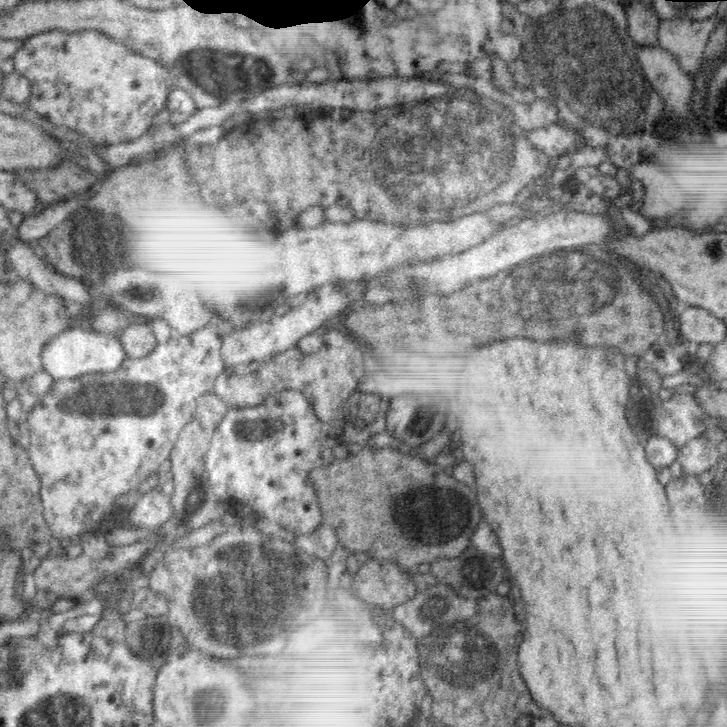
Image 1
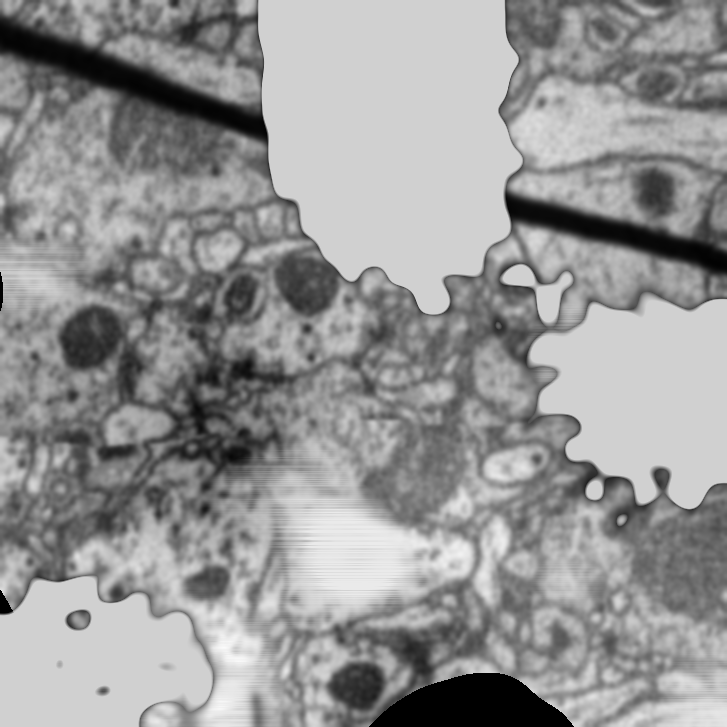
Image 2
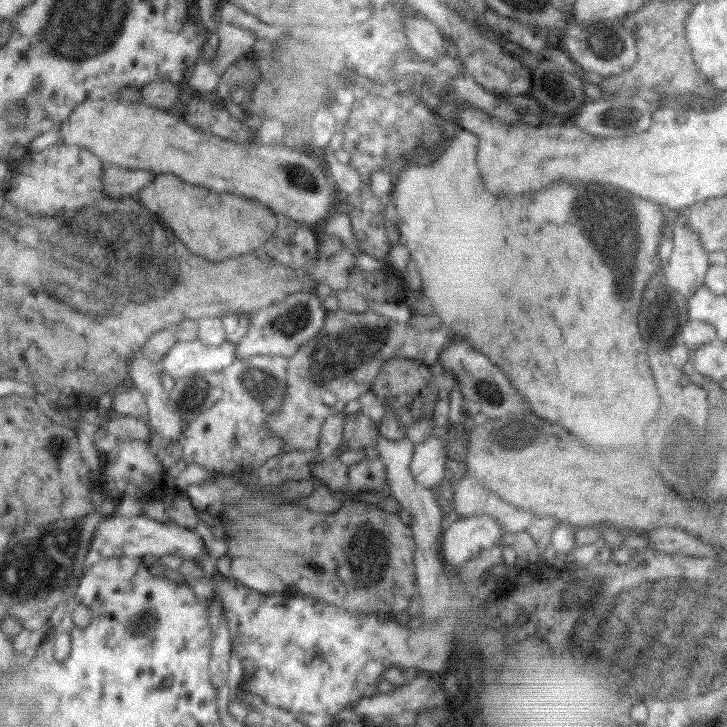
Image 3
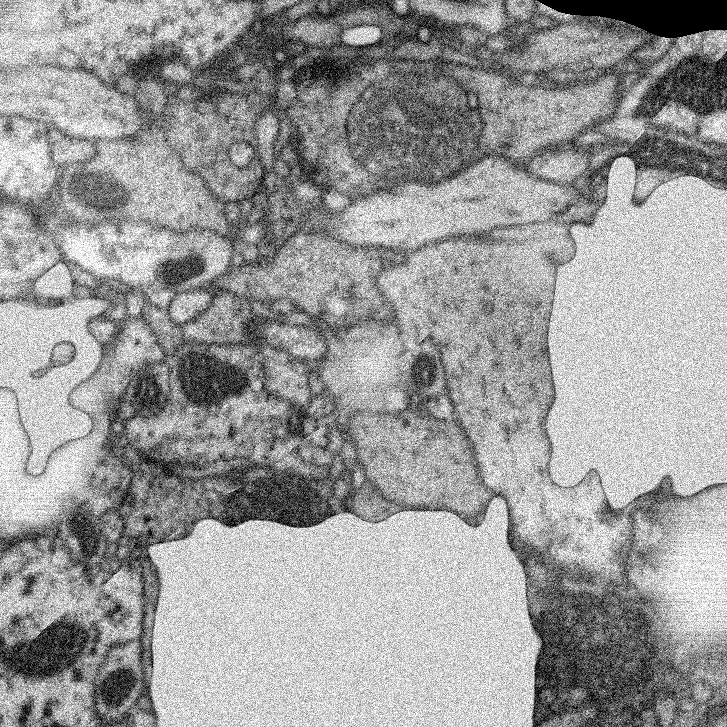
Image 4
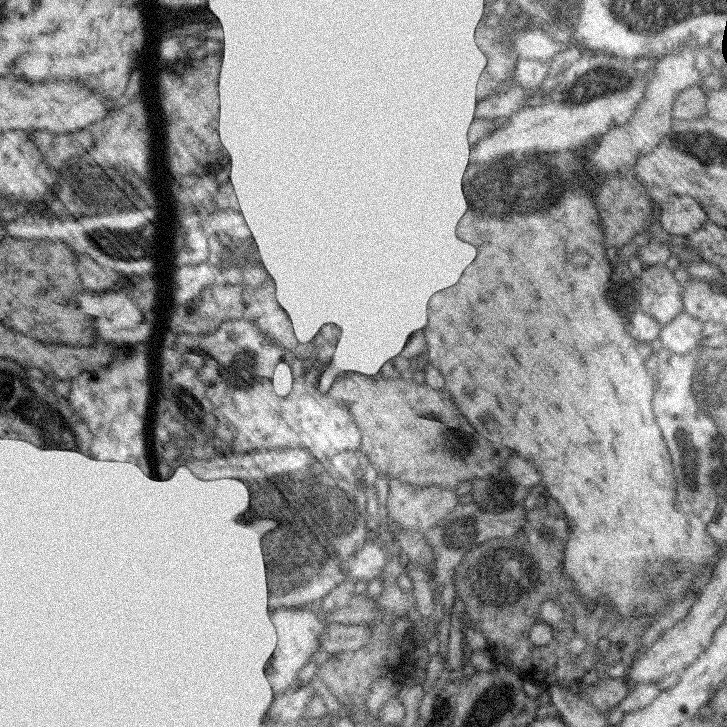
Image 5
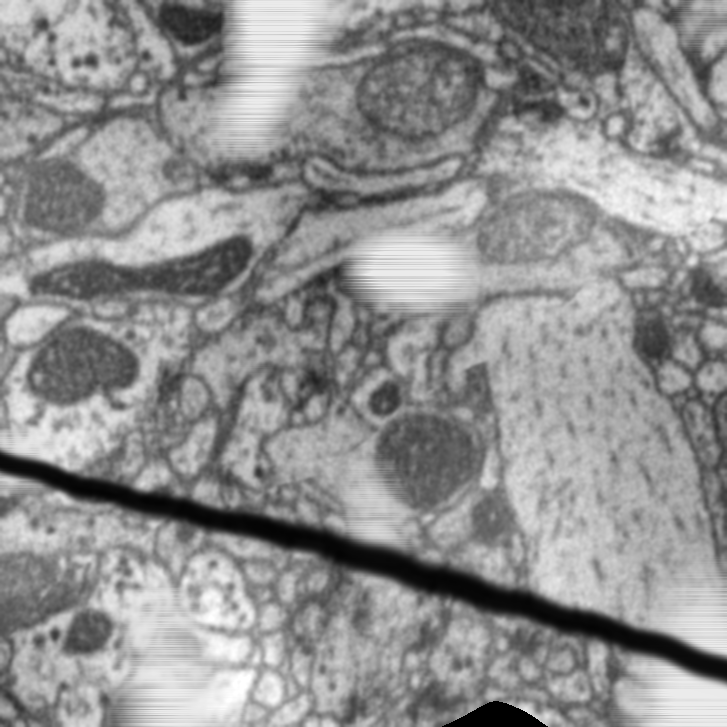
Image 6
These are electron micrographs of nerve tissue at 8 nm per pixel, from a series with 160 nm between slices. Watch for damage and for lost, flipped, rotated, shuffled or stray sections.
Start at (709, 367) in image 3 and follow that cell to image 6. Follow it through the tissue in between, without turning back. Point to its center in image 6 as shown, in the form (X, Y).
(714, 376)

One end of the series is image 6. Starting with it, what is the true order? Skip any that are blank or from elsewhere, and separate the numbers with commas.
6, 1, 5, 4, 2, 3

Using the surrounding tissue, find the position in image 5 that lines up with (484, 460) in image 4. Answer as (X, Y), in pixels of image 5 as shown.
(486, 412)

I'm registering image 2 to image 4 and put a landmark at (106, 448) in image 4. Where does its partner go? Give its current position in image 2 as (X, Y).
(207, 369)

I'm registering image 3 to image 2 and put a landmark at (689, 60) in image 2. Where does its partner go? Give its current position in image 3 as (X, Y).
(633, 101)

